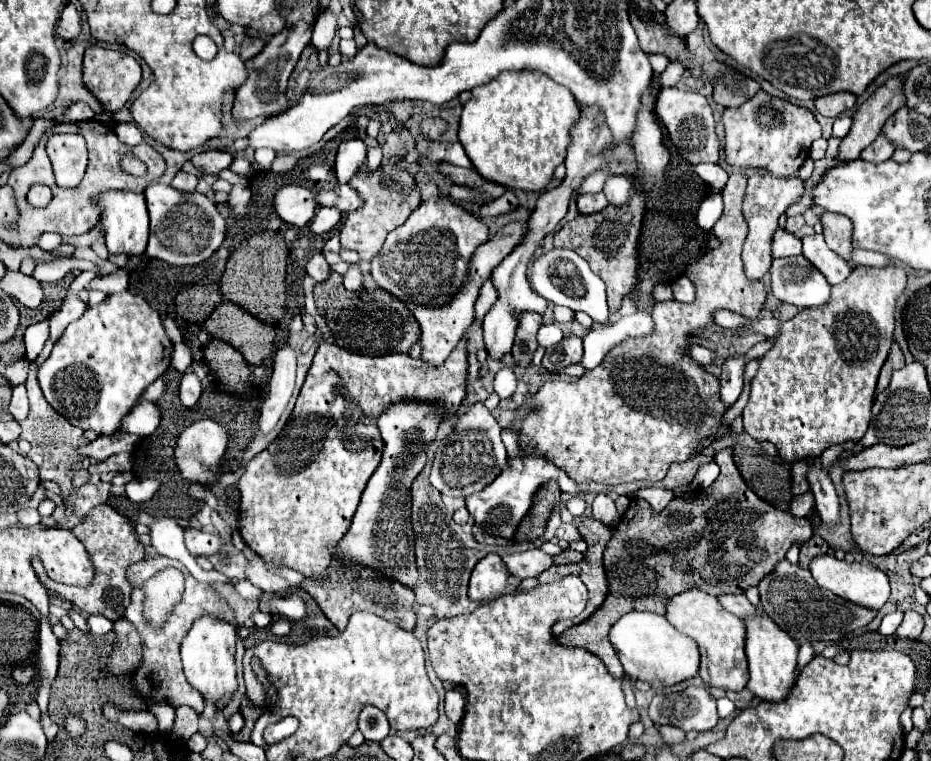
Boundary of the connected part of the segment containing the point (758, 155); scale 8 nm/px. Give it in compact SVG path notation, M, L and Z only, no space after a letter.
M763 90L739 108L727 108L723 114L723 124L727 162L733 166L765 168L775 176L793 176L805 162L811 142L821 138L819 122L811 110L781 98L773 98Z

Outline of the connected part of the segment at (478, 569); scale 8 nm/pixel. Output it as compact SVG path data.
M489 554L483 560L477 562L477 566L471 572L469 582L469 598L473 602L487 602L501 594L505 594L511 574L503 566L501 556Z

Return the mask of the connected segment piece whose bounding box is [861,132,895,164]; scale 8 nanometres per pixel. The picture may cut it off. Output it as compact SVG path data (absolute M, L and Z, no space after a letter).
M883 132L875 138L875 142L871 146L867 146L861 154L865 154L865 160L871 162L871 164L879 164L879 162L885 162L887 158L893 156L893 150L895 146L883 136Z

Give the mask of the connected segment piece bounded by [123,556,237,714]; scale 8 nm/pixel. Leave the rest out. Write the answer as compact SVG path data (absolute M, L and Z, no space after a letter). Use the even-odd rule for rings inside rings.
M155 556L151 560L145 558L141 562L131 564L131 568L127 570L127 580L133 586L133 592L131 592L131 604L127 606L123 618L135 626L135 630L141 636L141 644L143 644L141 664L131 672L133 674L133 690L131 690L133 696L139 696L139 698L145 698L145 700L151 700L151 702L167 702L175 710L185 704L185 706L193 708L197 714L201 714L203 712L203 696L193 686L189 686L189 682L185 680L177 646L187 636L187 632L191 630L191 624L199 616L215 616L217 620L227 620L229 624L233 624L237 628L235 612L229 608L227 600L211 584L197 582L179 560L171 560L171 558L165 558L165 556ZM167 566L175 566L185 574L185 594L181 598L181 602L173 608L167 622L161 628L155 628L149 622L143 620L143 582L149 580L151 576L155 576L159 570L163 570Z

